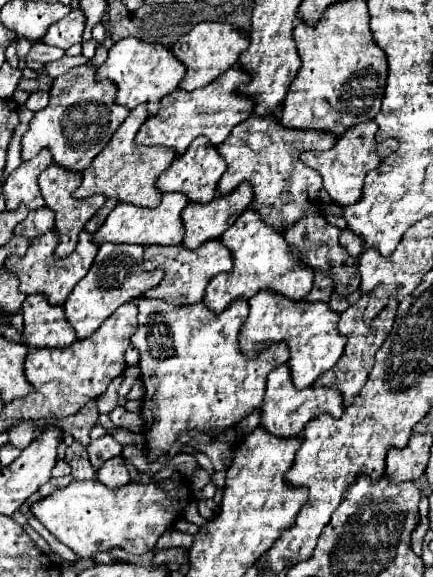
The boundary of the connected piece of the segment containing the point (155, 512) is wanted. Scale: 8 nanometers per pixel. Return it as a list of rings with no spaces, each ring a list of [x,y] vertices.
[[[174,473],[174,481],[166,481],[164,487],[166,489],[160,489],[158,483],[152,483],[152,485],[130,483],[120,489],[108,489],[106,485],[100,485],[98,479],[72,481],[68,487],[54,491],[52,495],[44,497],[42,501],[36,501],[30,507],[30,511],[60,543],[70,547],[80,559],[90,559],[96,553],[112,551],[116,547],[124,549],[126,553],[132,553],[132,555],[144,555],[150,549],[154,549],[156,541],[160,539],[160,535],[164,531],[172,529],[172,523],[182,515],[184,507],[190,503],[190,487],[188,487],[188,483],[184,483],[184,479],[178,473]]]

